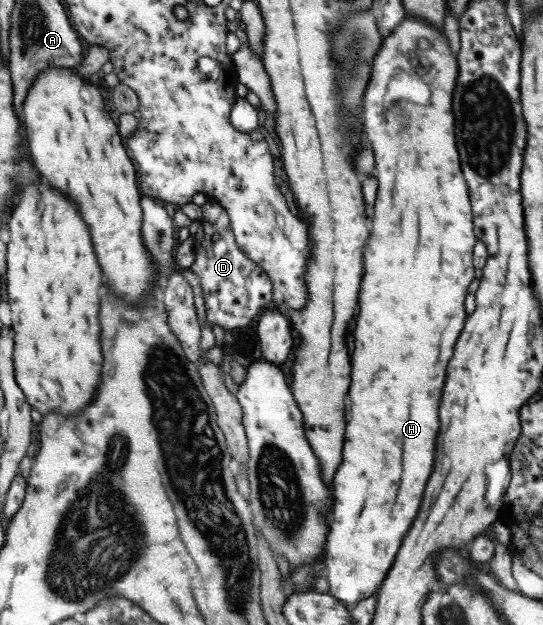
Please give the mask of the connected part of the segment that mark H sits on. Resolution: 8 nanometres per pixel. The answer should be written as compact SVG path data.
M404 16L403 20L393 29L393 32L383 38L381 47L374 53L369 81L366 83L360 103L360 119L365 139L369 141L373 152L375 179L377 180L376 194L373 204L373 215L369 218L370 234L362 250L362 277L358 287L358 309L354 317L354 329L351 333L353 353L351 353L351 383L349 383L349 417L345 425L341 463L331 482L333 489L333 513L329 520L327 543L324 547L324 575L329 584L329 595L343 602L347 608L353 604L377 593L385 574L393 564L393 558L399 550L404 535L407 534L412 521L417 516L419 505L425 490L425 481L433 469L435 440L440 423L437 419L440 395L444 386L445 367L451 357L457 336L463 329L465 312L463 299L466 289L473 281L472 249L476 237L472 230L472 213L468 198L467 184L463 181L460 170L460 159L457 155L456 138L454 137L453 112L451 111L452 91L456 84L458 66L457 60L451 54L446 37L442 30L429 26L427 22Z

